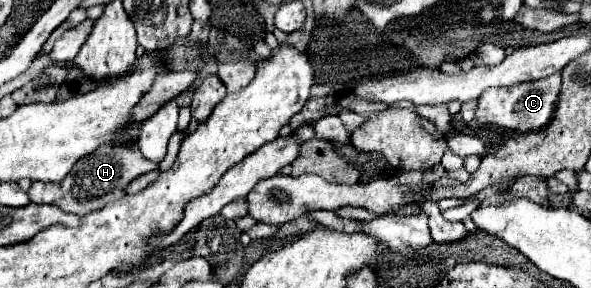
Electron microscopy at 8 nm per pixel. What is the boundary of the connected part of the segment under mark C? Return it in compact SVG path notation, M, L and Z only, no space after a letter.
M558 73L558 75L550 75L546 79L518 83L514 87L486 89L486 93L482 93L482 97L478 99L478 109L476 109L474 119L480 125L498 125L502 129L512 129L512 131L520 131L520 133L538 131L544 125L548 125L554 115L560 85L562 85L562 81L560 81L560 73Z

